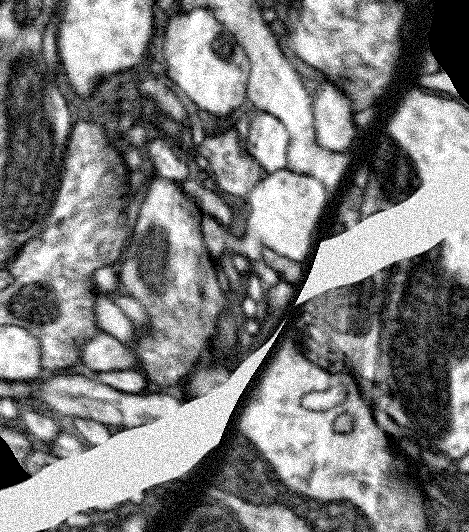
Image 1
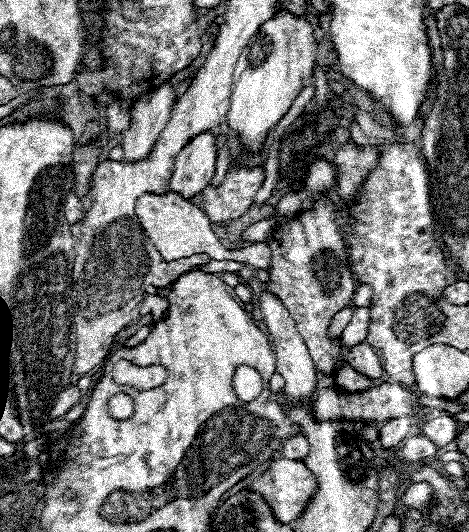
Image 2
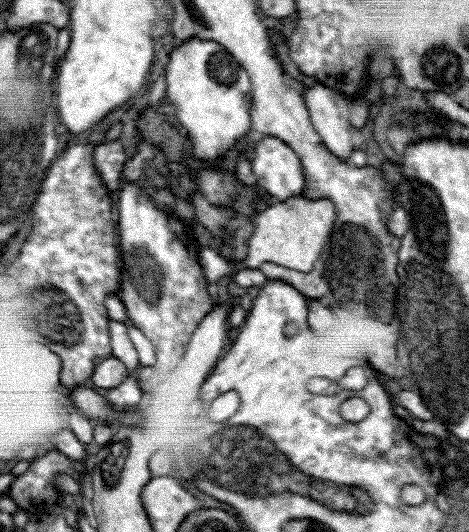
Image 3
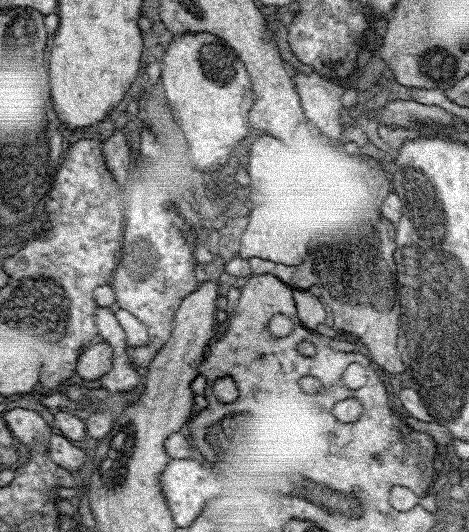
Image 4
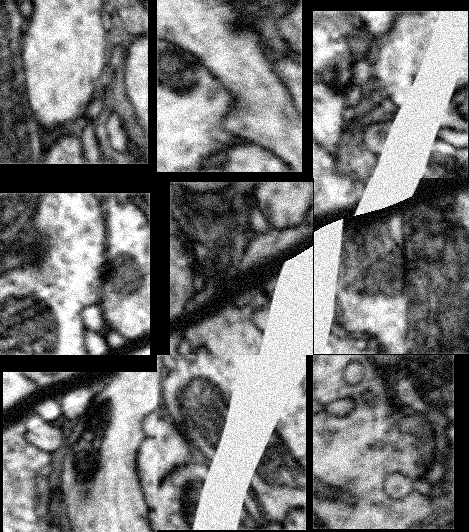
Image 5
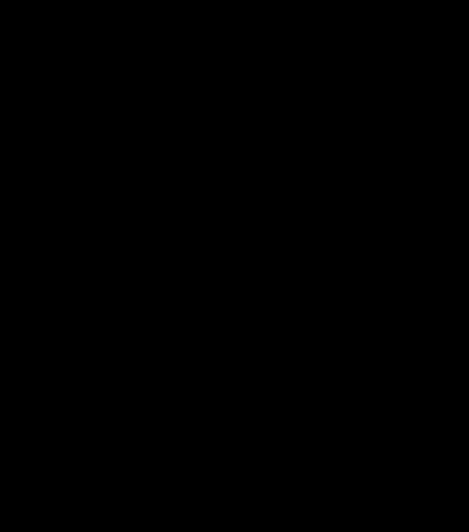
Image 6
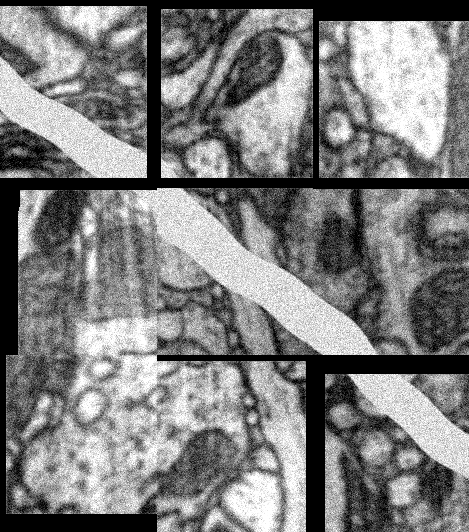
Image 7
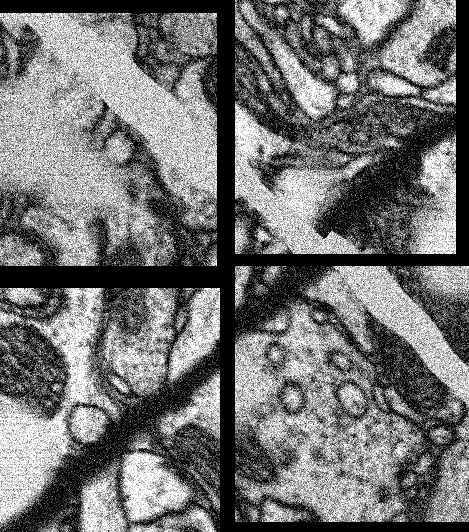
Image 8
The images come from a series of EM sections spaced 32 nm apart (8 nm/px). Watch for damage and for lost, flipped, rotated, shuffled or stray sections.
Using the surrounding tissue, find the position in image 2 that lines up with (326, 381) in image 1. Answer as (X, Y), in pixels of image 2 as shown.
(138, 356)

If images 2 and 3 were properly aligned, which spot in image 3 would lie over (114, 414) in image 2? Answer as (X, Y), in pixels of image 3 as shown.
(363, 416)

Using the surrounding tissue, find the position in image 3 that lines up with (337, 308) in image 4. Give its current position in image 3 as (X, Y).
(342, 314)

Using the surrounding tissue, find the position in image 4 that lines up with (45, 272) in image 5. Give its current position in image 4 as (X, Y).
(58, 250)

